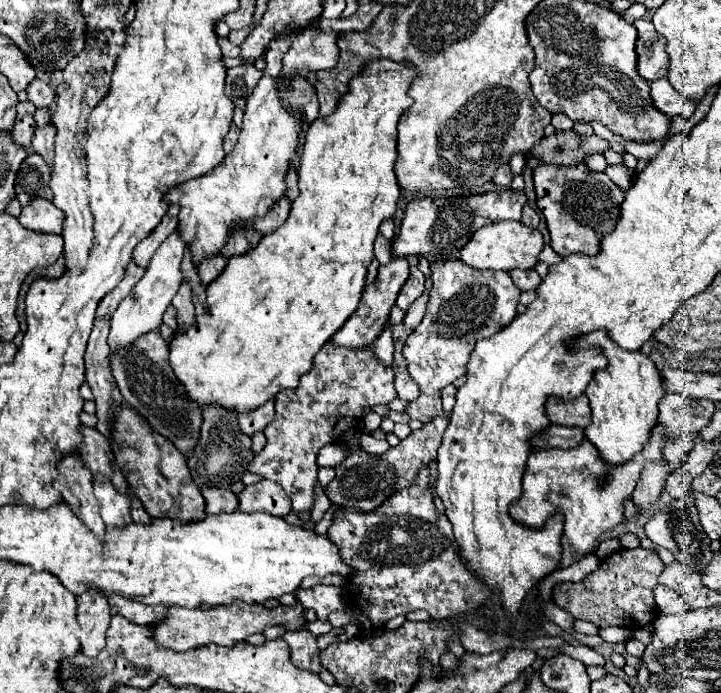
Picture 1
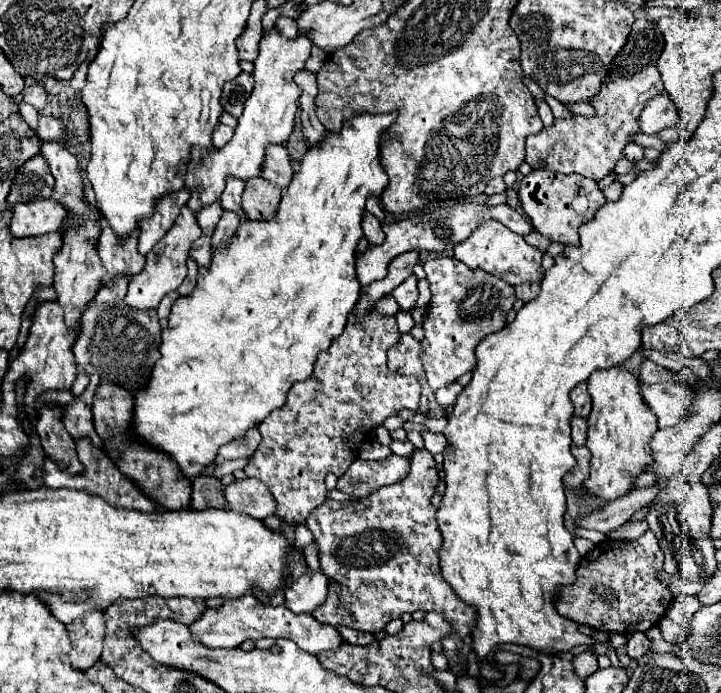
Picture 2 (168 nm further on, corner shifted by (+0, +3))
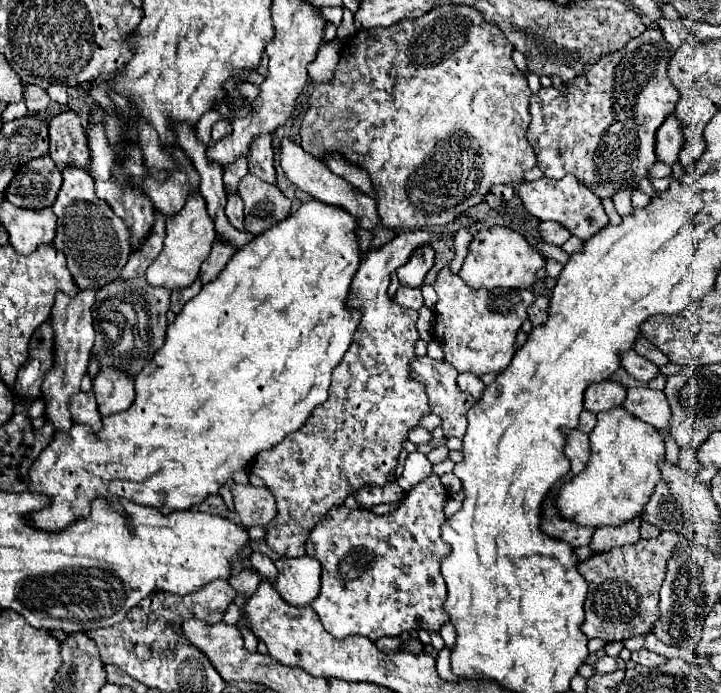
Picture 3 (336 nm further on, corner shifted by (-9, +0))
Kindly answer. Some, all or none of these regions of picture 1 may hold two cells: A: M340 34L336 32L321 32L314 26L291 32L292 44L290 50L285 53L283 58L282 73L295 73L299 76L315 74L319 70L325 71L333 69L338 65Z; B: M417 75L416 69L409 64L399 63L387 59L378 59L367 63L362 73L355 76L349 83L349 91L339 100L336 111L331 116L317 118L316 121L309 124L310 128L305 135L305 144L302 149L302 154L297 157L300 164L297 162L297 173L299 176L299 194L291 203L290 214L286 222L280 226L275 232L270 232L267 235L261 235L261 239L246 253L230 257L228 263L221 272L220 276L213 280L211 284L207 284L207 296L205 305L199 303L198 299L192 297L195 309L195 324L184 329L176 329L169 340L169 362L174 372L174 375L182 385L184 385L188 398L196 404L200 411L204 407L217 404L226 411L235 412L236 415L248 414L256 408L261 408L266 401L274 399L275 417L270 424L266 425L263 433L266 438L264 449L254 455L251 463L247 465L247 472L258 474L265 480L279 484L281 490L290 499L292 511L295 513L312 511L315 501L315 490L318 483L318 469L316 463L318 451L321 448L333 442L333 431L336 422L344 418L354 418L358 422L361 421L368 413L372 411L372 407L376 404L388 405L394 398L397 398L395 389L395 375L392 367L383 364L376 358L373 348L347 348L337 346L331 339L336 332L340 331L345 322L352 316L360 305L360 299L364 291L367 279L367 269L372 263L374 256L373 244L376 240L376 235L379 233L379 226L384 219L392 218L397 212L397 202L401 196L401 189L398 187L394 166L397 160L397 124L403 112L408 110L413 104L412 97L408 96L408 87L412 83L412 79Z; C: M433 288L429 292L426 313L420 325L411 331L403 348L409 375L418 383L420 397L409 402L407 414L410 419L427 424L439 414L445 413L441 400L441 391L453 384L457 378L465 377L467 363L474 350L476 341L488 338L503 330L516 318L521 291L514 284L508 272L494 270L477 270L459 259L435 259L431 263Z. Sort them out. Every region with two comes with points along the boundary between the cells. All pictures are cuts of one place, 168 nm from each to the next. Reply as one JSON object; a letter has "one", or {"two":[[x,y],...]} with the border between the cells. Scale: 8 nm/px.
{"A":"one","B":{"two":[[330,341],[313,356],[310,369],[298,380],[297,386],[281,390],[274,399]]},"C":"one"}

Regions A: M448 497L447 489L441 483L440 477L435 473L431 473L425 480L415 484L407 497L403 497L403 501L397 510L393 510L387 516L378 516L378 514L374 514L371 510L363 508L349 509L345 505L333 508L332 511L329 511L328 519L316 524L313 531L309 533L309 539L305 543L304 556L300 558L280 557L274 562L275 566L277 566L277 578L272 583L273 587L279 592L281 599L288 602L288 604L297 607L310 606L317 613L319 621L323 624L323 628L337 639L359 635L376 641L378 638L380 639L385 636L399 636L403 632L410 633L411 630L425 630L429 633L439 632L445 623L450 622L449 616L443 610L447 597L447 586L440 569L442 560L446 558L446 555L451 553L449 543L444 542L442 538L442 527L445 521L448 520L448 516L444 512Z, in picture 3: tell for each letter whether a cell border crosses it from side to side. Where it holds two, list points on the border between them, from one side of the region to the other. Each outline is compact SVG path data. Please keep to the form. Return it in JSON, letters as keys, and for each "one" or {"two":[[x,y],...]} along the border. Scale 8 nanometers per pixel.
{"A":{"two":[[305,555],[315,559],[320,565],[320,588],[310,602],[310,605]]}}

